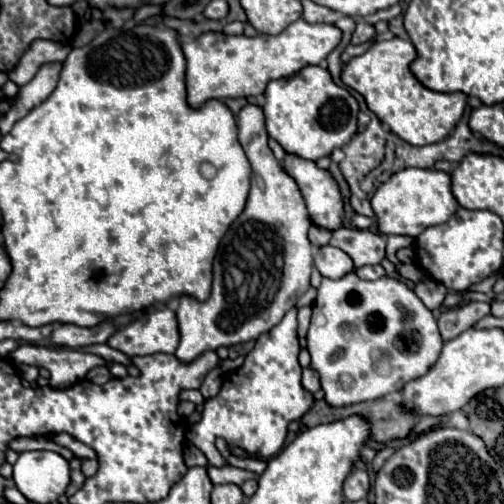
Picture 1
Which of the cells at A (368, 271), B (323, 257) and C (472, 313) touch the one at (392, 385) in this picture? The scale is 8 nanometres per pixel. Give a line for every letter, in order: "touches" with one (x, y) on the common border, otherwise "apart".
A: touches (367, 279)
B: touches (338, 278)
C: touches (438, 329)

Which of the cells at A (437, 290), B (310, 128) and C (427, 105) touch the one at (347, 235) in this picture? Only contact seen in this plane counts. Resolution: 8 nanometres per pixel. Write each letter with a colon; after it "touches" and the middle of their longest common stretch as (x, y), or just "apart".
A: apart
B: apart
C: apart

